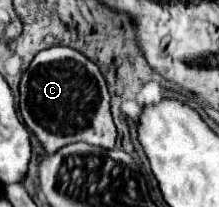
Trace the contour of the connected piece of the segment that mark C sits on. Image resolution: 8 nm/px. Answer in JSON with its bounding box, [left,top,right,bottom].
[21,46,117,154]

